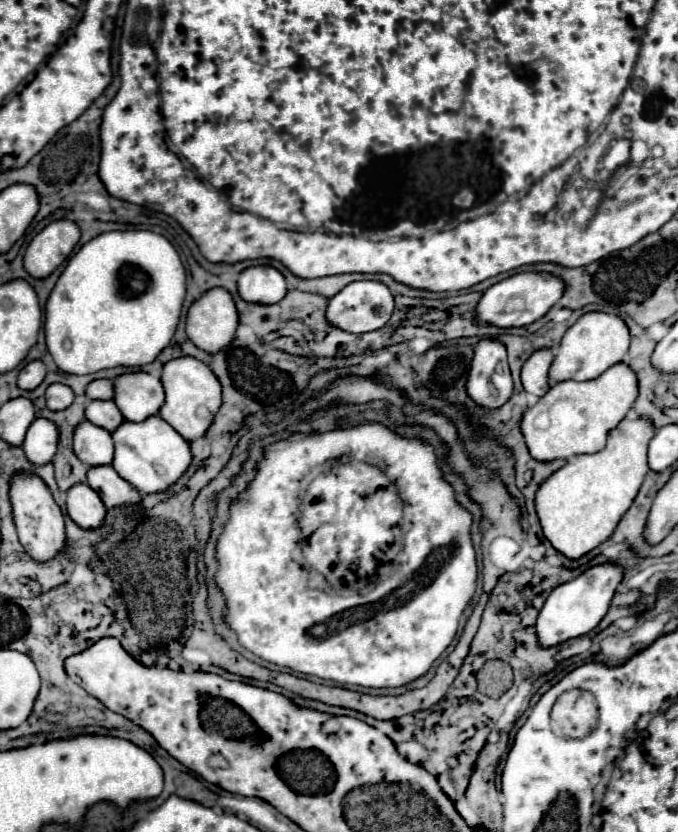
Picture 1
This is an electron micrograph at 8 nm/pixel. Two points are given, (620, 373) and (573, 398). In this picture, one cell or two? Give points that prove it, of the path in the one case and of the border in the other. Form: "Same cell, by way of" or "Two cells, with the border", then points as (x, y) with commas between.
Same cell, by way of (596, 391)

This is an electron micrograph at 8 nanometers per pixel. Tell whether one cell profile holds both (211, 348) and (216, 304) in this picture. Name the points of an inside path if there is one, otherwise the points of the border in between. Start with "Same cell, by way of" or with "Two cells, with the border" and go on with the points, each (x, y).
Same cell, by way of (216, 327)

